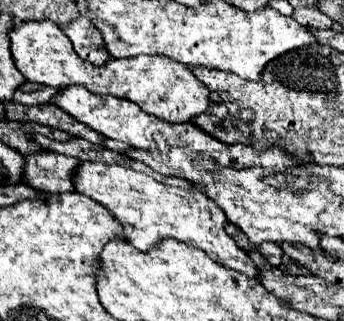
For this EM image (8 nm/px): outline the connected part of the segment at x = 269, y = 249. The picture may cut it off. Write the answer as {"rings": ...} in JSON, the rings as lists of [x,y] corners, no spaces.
{"rings":[[[264,242],[264,244],[260,244],[260,246],[258,246],[258,252],[260,252],[262,256],[266,256],[268,262],[274,264],[274,266],[280,266],[282,256],[284,256],[282,248],[280,248],[278,244],[272,244],[272,242]]]}

